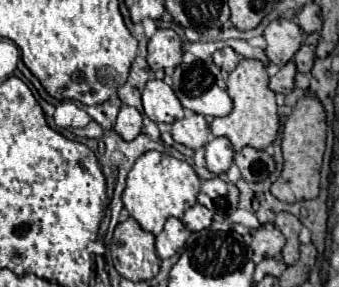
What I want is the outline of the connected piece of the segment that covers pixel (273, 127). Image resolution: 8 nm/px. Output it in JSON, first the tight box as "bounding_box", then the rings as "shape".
{"bounding_box":[211,59,279,151],"shape":[[[243,59],[229,73],[227,91],[229,97],[233,99],[233,111],[225,117],[217,117],[211,121],[213,135],[227,137],[235,151],[241,151],[247,145],[255,149],[267,149],[279,133],[279,115],[277,115],[275,93],[269,89],[269,75],[265,71],[265,65],[257,59]]]}

